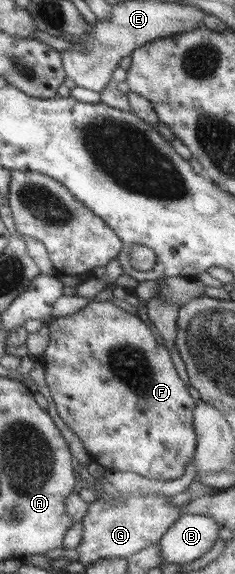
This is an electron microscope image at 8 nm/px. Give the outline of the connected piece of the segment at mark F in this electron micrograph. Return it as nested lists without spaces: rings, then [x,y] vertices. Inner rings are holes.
[[[91,300],[77,313],[60,318],[52,317],[47,324],[50,327],[50,342],[41,358],[46,369],[46,383],[55,401],[58,414],[68,427],[80,437],[92,461],[99,463],[99,465],[110,471],[132,471],[147,477],[147,479],[169,481],[181,477],[186,468],[192,463],[196,452],[197,434],[194,430],[194,411],[197,395],[179,379],[169,350],[163,344],[157,342],[149,325],[141,320],[139,316],[123,310],[112,303],[111,300]]]

